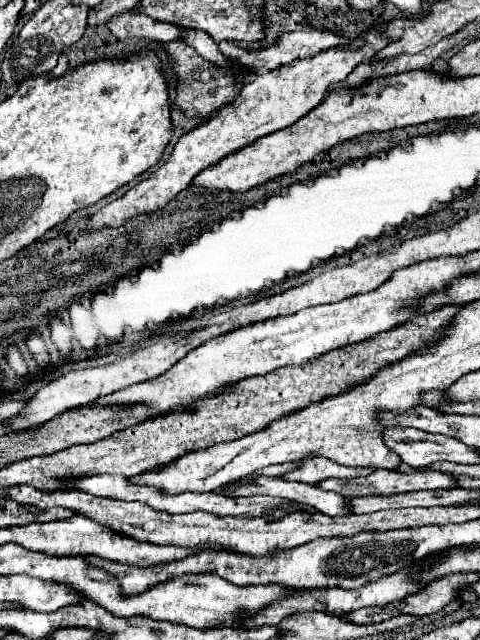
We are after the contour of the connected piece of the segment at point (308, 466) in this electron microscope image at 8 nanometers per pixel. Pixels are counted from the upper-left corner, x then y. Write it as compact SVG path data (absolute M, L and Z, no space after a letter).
M317 456L317 458L307 460L297 470L285 474L285 478L287 480L299 480L299 482L305 482L305 484L319 484L327 478L343 478L343 480L363 478L365 474L371 474L371 472L373 472L373 468L347 468L347 466L341 466L341 464L335 464L329 458Z

